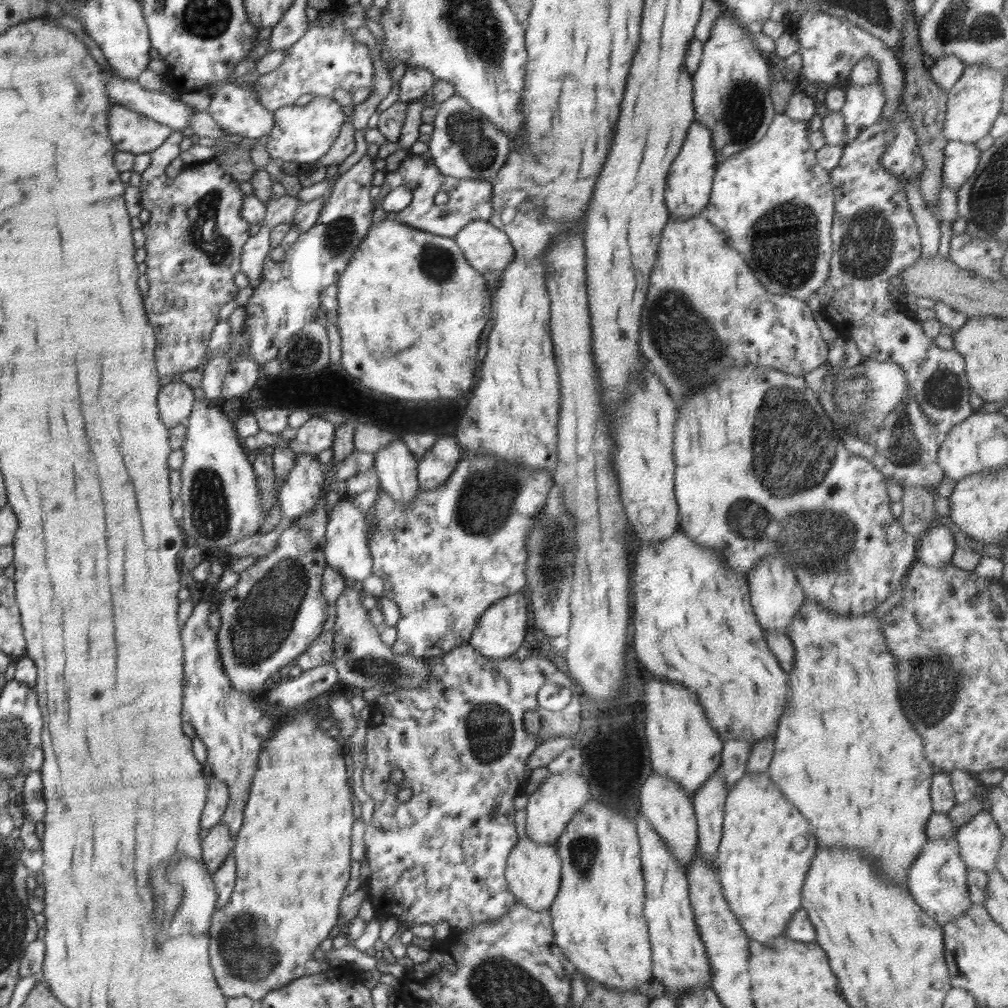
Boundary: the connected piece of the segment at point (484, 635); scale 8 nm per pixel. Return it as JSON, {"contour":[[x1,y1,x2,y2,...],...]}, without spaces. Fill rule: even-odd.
{"contour":[[520,589,514,594,510,594,490,605,478,618,476,628,469,638,469,645,480,654,491,659,501,659,508,655,515,655,516,651,528,630,528,616,530,616,530,605,524,589]]}

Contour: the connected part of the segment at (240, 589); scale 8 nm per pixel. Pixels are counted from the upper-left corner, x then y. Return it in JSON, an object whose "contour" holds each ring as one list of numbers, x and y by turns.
{"contour":[[325,484,322,486,322,491,320,491,320,499,318,503,314,505,314,510,306,511,298,519,294,519,294,523,285,526,285,530,280,534,277,539,276,547,270,551,270,554,265,557,258,557,256,561,244,571,239,573,238,583,234,587,231,587,222,594,222,597,216,599,217,606,215,612,220,614,220,628,216,631,216,644,218,644,218,654,220,654,220,660,222,660,222,668,226,672,227,680,230,685,234,687,236,692,252,692,259,693,263,692,263,683,270,679,274,672,278,672,281,668,284,668,287,664,291,663,294,659,298,658,302,652,308,650,310,644,317,640,318,636,323,633,322,626,326,622,326,618,332,613,330,606,326,605,326,599,322,595,322,579,323,572,326,566,326,561,324,558,324,550,327,544,327,539,325,538,325,531,328,524,328,515,326,515,326,494,328,494,327,486,334,484]]}

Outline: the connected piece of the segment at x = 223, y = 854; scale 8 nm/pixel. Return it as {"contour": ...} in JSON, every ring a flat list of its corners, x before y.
{"contour":[[222,822,213,826,208,835,201,840,203,862,206,864,210,875,216,872,224,859,228,857,230,845,232,845,230,830]]}

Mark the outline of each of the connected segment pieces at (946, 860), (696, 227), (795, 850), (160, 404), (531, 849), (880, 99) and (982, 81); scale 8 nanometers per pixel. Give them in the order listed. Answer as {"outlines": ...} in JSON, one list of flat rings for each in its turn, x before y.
{"outlines":[[[956,837,926,839,922,851,910,865,905,885,922,911,939,925,945,925,965,914,971,906,967,886,968,868,960,857]],[[701,214,688,219,669,217,662,229,646,302,640,311,638,346,674,400,682,400,682,394,700,389,700,384,710,383,712,376,730,368,712,364,740,367,750,363,804,377,826,364,829,354,828,344,822,338,810,307,798,298,769,293,754,276,742,254,727,243,726,235]],[[767,771,744,773,732,785,725,800,722,838,715,864,724,899,750,940,762,943,784,934,791,917,801,908,803,882,816,848,817,840,810,822,786,799]],[[162,382,157,395,157,408,162,424,168,429,185,424,194,401,193,388,185,382]],[[528,837,520,838,510,850,506,861,505,880,517,901,531,910,548,910,561,889,562,862,555,845,538,843]],[[878,78,870,85,851,85,845,92,845,99,846,102,840,110,846,125,846,138,844,144,840,144,842,147,852,142,864,129,872,126,880,118,886,104,884,85]],[[981,64,966,65,958,82,952,86,947,97,947,111,944,120,944,135,948,141,976,143,989,134,998,114,1001,112,1004,92,1005,70,987,68]]]}

